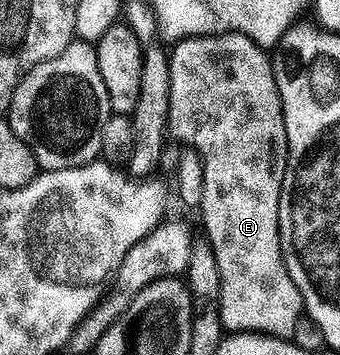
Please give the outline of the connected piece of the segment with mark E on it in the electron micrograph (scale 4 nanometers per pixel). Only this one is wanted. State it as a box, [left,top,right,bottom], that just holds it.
[169,32,304,338]

